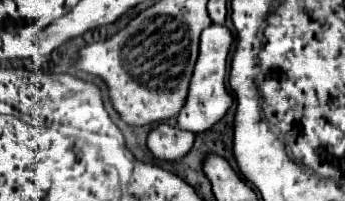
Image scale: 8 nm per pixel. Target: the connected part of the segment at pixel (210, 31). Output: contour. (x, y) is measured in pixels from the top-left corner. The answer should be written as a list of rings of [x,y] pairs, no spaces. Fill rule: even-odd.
[[[211,25],[201,33],[199,59],[197,59],[197,65],[195,65],[195,71],[193,71],[193,77],[191,77],[189,97],[187,97],[185,107],[181,109],[181,115],[177,117],[179,129],[193,131],[195,135],[205,133],[227,115],[229,107],[233,105],[233,97],[231,97],[231,93],[227,91],[227,85],[225,85],[227,57],[229,57],[231,45],[233,45],[233,35],[223,25]]]

